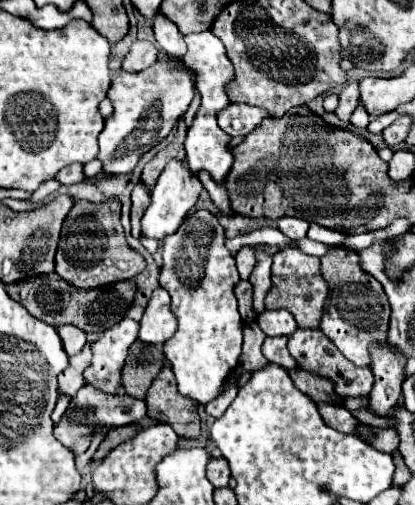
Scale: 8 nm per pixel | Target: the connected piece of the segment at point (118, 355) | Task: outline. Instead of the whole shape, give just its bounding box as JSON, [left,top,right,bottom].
[84,317,138,395]

